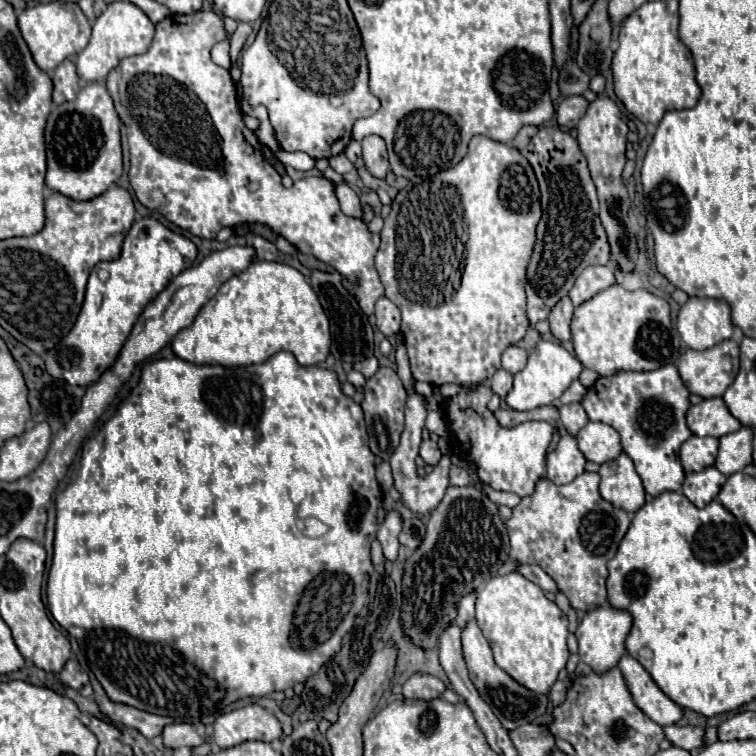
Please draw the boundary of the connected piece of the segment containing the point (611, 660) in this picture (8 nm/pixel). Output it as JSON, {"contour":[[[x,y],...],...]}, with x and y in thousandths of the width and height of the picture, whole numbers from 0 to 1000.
{"contour":[[[791,802],[791,804],[775,810],[775,815],[770,817],[770,823],[765,825],[765,833],[762,833],[767,873],[775,876],[778,881],[783,881],[788,889],[799,889],[799,886],[815,881],[820,868],[828,862],[825,847],[833,836],[833,828],[836,828],[836,815],[828,807],[817,807],[810,802]]]}

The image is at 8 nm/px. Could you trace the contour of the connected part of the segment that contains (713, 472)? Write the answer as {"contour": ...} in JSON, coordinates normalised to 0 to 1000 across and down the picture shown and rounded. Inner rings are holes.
{"contour":[[[939,616],[939,619],[931,619],[929,624],[907,627],[902,653],[918,669],[931,672],[937,664],[942,664],[950,656],[958,638],[960,638],[960,630],[955,624],[950,624],[944,616]]]}

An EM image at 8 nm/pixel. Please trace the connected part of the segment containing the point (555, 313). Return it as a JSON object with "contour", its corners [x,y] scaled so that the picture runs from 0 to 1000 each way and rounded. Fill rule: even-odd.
{"contour":[[[746,392],[746,397],[741,397],[730,407],[730,413],[725,418],[728,439],[741,452],[751,452],[754,450],[754,421],[757,421],[757,413],[759,413],[759,405],[757,405],[754,394]]]}

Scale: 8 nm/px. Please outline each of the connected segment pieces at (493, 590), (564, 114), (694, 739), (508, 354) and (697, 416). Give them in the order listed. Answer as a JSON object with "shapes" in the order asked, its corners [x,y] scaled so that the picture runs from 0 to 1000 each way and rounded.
{"shapes":[[[[685,757],[653,762],[632,783],[630,820],[648,849],[656,878],[693,910],[709,918],[725,918],[738,889],[749,881],[754,862],[749,854],[751,817],[720,788],[717,778]]],[[[751,127],[746,132],[741,132],[738,143],[735,143],[735,159],[741,167],[749,169],[762,169],[767,156],[775,151],[778,146],[778,132],[772,127]]],[[[889,958],[889,960],[878,960],[878,971],[897,989],[905,989],[905,992],[931,989],[931,963]]],[[[675,458],[664,468],[664,487],[675,495],[683,495],[696,484],[696,476],[698,476],[698,466],[690,458]]],[[[937,526],[907,545],[907,561],[921,577],[952,579],[963,571],[974,571],[981,561],[963,545],[955,526]]]]}

